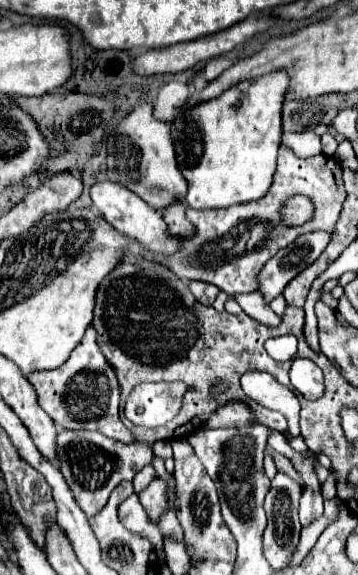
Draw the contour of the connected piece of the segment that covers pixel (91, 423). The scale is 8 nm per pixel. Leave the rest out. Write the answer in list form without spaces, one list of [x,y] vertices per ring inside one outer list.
[[[93,325],[87,327],[83,341],[73,349],[71,357],[61,367],[33,371],[29,373],[29,381],[39,395],[39,405],[59,427],[89,429],[115,441],[135,442],[131,431],[119,419],[119,383],[113,367],[97,345],[97,331]]]

